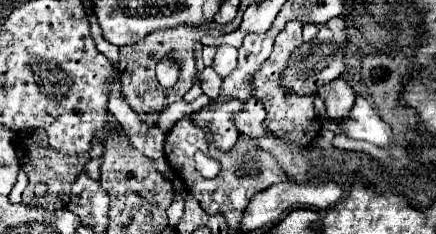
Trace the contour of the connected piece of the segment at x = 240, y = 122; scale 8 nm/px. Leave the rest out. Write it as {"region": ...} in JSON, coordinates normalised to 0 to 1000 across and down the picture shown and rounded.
{"region":[[[569,419],[569,427],[560,427],[555,470],[532,513],[550,573],[610,581],[615,564],[606,556],[606,504],[610,504],[606,453],[596,436],[587,436],[587,419]]]}

